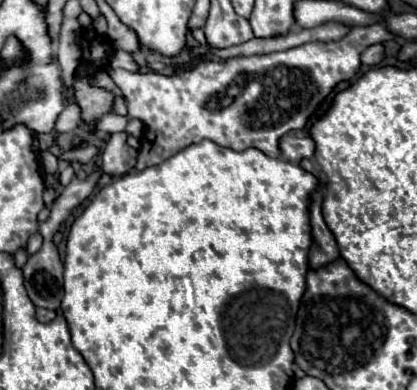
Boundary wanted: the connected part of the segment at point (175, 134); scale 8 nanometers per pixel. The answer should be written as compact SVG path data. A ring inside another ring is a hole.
M369 25L353 27L339 41L313 41L287 51L231 57L225 61L201 59L193 67L169 75L109 69L111 79L127 99L129 117L145 123L135 169L143 171L145 167L159 165L203 139L211 139L233 151L257 147L269 157L281 157L279 139L291 131L307 129L333 89L357 75L361 67L357 55L361 57L363 49L391 37L383 25Z

